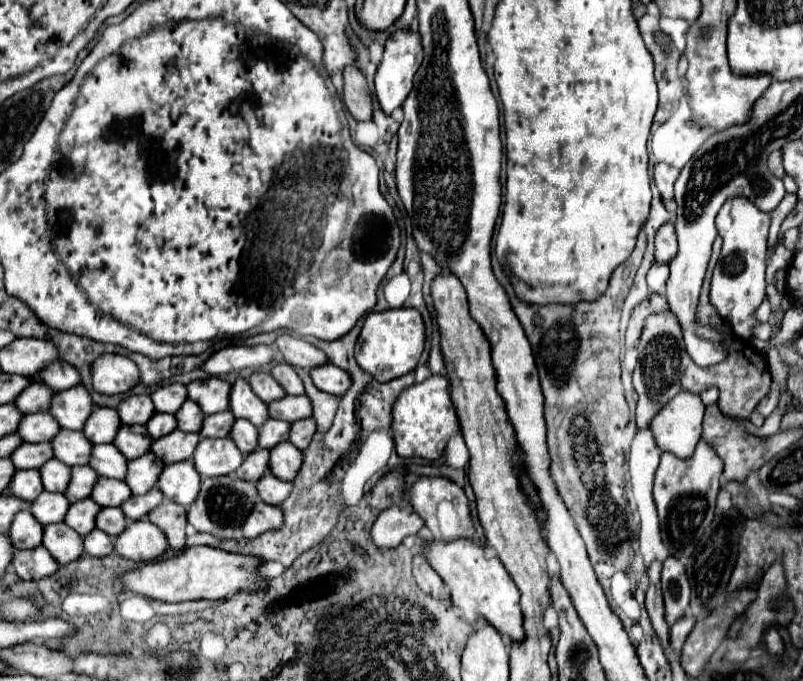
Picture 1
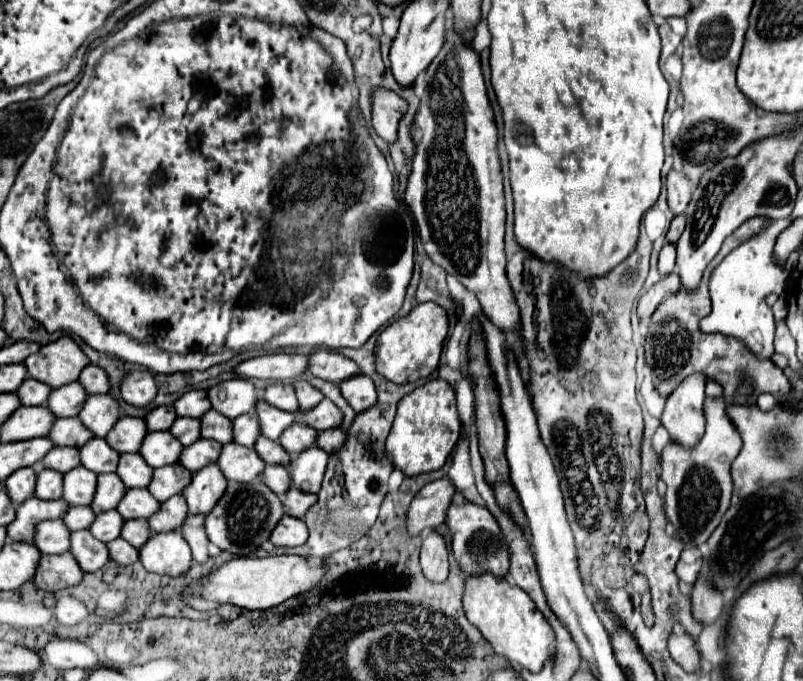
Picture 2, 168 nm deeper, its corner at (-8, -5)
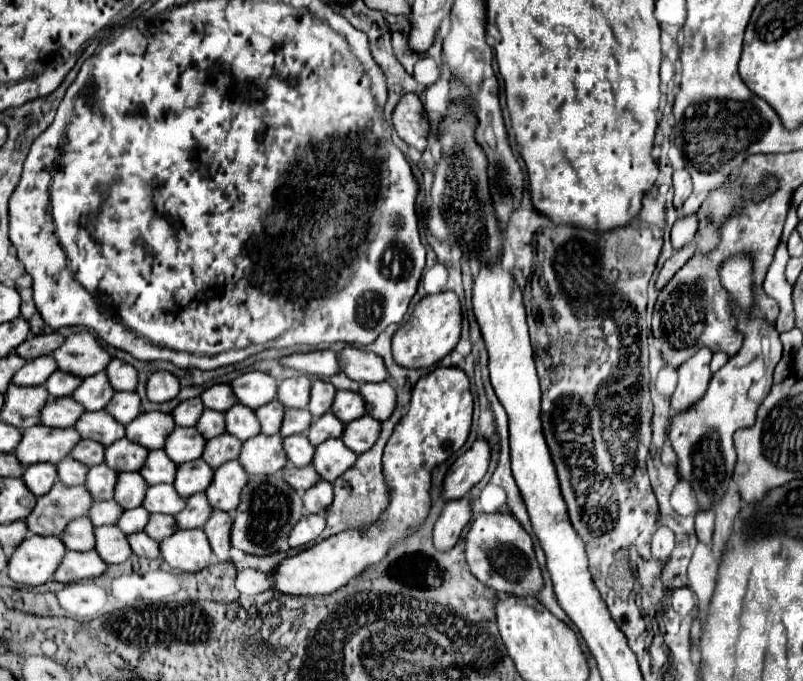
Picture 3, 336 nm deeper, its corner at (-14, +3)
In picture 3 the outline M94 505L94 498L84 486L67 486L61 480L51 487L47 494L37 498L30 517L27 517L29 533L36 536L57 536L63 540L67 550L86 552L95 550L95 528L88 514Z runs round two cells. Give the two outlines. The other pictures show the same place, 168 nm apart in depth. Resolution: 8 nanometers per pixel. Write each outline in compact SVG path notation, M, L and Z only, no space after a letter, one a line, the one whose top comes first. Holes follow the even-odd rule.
M58 480L47 494L37 498L37 504L27 517L27 528L36 536L61 538L71 521L88 516L93 505L94 498L87 488L67 486Z
M88 516L78 517L78 520L71 521L71 524L66 527L66 532L63 532L61 540L70 551L95 550L95 528Z

